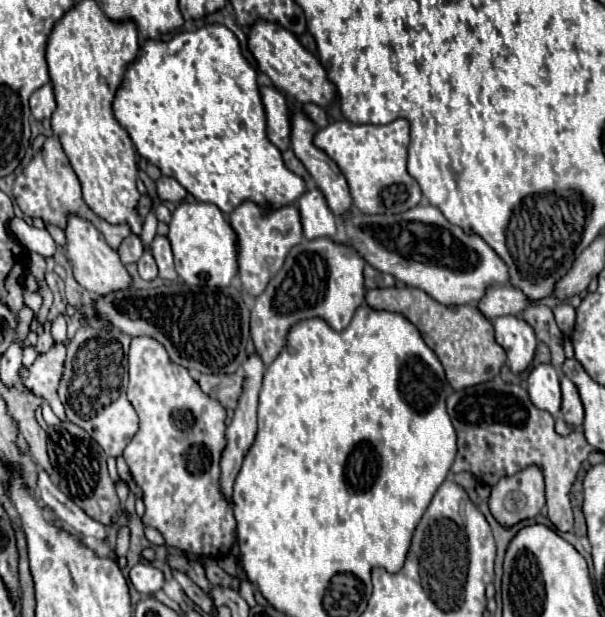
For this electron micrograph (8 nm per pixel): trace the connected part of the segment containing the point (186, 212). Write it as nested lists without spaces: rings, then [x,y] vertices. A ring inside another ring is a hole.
[[[182,202],[172,212],[168,240],[172,244],[178,276],[192,286],[228,286],[238,272],[236,234],[230,228],[226,216],[214,204]]]

